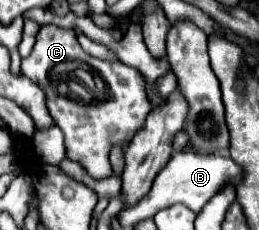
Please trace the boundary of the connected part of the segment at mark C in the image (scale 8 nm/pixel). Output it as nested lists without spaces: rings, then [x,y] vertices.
[[[42,25],[32,53],[26,59],[22,59],[22,75],[26,75],[36,85],[40,85],[42,91],[46,93],[46,103],[52,113],[52,119],[64,133],[66,157],[78,161],[86,169],[86,173],[94,179],[106,179],[112,175],[112,165],[108,159],[110,149],[114,145],[124,147],[126,143],[130,143],[132,137],[144,127],[146,115],[152,111],[152,105],[146,99],[142,75],[138,75],[138,71],[134,71],[132,67],[124,67],[118,61],[96,59],[84,53],[72,29]]]

